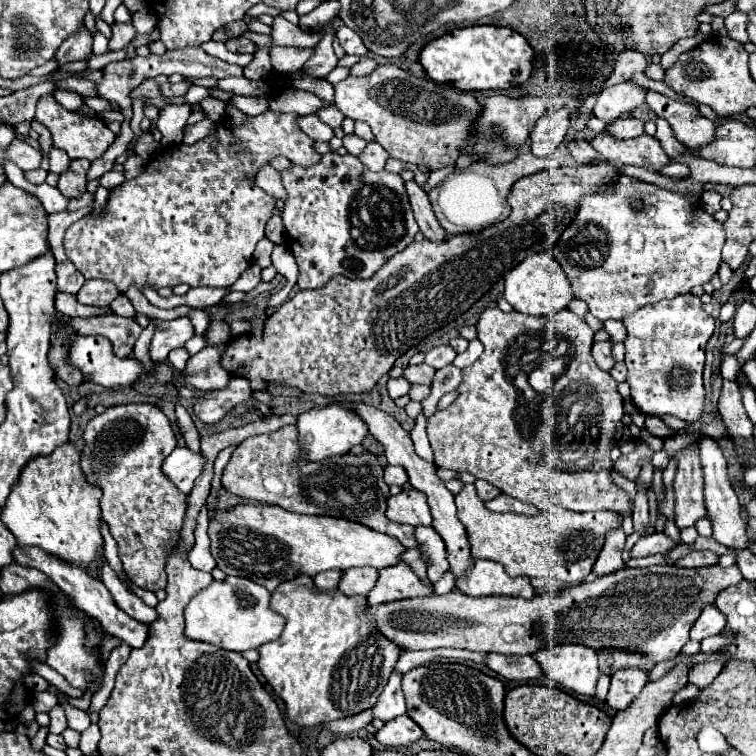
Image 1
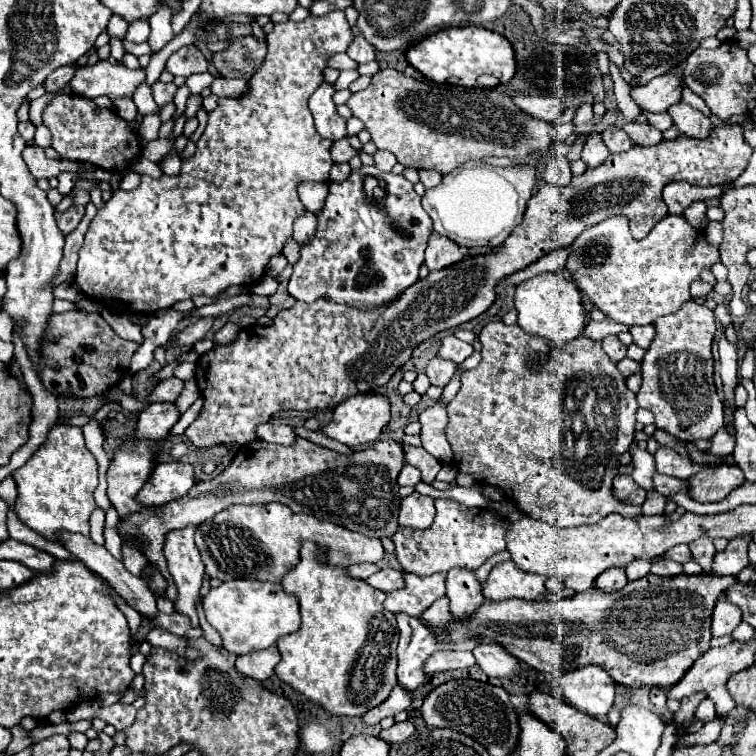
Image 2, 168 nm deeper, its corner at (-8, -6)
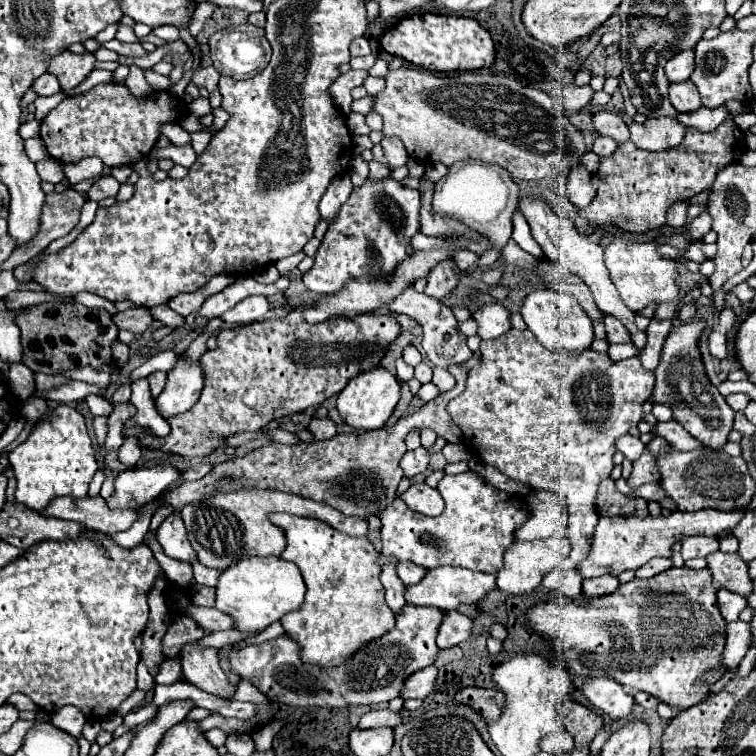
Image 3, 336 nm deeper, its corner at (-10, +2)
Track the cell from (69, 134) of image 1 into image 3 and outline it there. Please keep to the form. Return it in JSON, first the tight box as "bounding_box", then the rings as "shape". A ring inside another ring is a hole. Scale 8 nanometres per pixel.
{"bounding_box":[40,83,182,167],"shape":[[[108,83],[76,97],[66,97],[40,123],[40,139],[52,159],[78,163],[84,157],[100,157],[106,167],[134,165],[146,159],[162,133],[164,123],[182,117],[182,99],[168,91],[154,91],[146,97],[132,95],[124,85]]]}

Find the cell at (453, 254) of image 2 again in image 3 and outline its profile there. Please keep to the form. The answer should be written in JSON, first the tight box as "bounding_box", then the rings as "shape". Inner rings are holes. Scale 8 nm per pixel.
{"bounding_box":[424,261,458,301],"shape":[[[446,261],[446,263],[440,263],[440,267],[434,267],[434,271],[430,273],[430,279],[426,283],[424,293],[432,299],[442,301],[456,285],[458,285],[456,267],[452,261]]]}

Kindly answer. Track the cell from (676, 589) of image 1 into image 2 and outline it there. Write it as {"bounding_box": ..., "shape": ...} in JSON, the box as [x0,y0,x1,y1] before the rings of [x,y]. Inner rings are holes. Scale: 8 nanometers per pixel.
{"bounding_box":[436,573,740,687],"shape":[[[648,573],[642,579],[628,581],[622,589],[614,593],[604,593],[596,587],[590,587],[586,593],[576,593],[566,599],[556,601],[524,601],[524,599],[502,599],[488,601],[474,609],[464,619],[452,619],[446,629],[436,629],[436,637],[446,643],[482,639],[496,641],[518,661],[538,669],[548,671],[552,675],[562,675],[568,669],[576,669],[580,665],[596,663],[600,665],[616,683],[624,685],[656,685],[656,687],[672,687],[684,671],[704,653],[710,643],[710,617],[714,603],[724,593],[724,589],[740,583],[736,577],[716,577],[716,575],[676,575],[662,577]]]}

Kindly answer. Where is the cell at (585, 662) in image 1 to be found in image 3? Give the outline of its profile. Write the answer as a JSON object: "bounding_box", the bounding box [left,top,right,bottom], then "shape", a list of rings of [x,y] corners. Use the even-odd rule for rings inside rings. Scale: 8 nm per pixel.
{"bounding_box":[582,679,634,721],"shape":[[[590,679],[588,683],[584,683],[582,691],[596,709],[600,709],[614,721],[624,719],[632,713],[634,697],[620,683],[614,683],[614,679]]]}

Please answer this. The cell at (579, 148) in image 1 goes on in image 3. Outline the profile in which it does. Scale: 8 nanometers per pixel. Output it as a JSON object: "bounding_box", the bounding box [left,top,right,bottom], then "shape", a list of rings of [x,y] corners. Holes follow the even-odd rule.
{"bounding_box":[592,137,618,157],"shape":[[[600,137],[600,139],[596,139],[594,141],[594,147],[592,147],[592,151],[596,153],[596,155],[600,155],[600,157],[608,157],[612,151],[616,151],[618,149],[618,143],[614,141],[614,139],[610,139],[610,137]]]}

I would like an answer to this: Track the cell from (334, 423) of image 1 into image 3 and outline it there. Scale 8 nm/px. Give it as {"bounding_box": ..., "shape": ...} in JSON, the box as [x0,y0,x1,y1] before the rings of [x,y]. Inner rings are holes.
{"bounding_box":[336,365,400,431],"shape":[[[378,365],[378,367],[374,367],[370,371],[364,371],[364,373],[360,373],[354,379],[348,381],[348,385],[338,395],[336,409],[340,411],[342,419],[350,427],[370,431],[370,429],[384,427],[384,423],[392,415],[398,401],[400,401],[400,381],[388,369]]]}

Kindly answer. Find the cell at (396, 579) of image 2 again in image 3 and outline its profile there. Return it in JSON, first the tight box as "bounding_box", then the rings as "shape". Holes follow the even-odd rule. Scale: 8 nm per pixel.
{"bounding_box":[398,561,428,585],"shape":[[[404,561],[404,563],[398,565],[398,577],[400,577],[406,585],[418,583],[426,573],[428,573],[426,567],[420,567],[420,565],[410,563],[410,561]]]}

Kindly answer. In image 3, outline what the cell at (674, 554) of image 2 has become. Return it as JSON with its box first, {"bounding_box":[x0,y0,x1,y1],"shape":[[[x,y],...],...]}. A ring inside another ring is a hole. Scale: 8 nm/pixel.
{"bounding_box":[682,537,718,559],"shape":[[[690,537],[682,541],[682,557],[684,559],[692,559],[692,557],[706,557],[710,553],[718,551],[718,539],[716,537]]]}

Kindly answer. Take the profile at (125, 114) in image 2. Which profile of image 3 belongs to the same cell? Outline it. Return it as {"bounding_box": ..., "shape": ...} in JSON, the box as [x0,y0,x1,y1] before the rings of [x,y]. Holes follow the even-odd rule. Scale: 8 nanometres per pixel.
{"bounding_box":[124,67,154,97],"shape":[[[130,67],[130,75],[128,75],[128,79],[124,81],[124,85],[126,85],[134,95],[140,95],[140,97],[154,93],[154,89],[146,83],[144,73],[142,73],[140,69],[136,69],[136,67]]]}

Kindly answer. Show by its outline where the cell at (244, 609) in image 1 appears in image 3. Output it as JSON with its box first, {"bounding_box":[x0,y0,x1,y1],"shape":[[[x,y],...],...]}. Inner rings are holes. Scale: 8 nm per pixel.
{"bounding_box":[216,557,306,633],"shape":[[[244,557],[220,575],[216,585],[216,607],[234,619],[238,631],[260,633],[286,613],[296,611],[304,603],[304,593],[306,585],[294,563],[282,557]]]}

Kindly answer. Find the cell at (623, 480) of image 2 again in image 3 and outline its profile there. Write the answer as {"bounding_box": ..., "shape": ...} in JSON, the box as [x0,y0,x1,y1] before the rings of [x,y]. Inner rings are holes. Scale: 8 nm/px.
{"bounding_box":[594,479,648,517],"shape":[[[604,479],[598,487],[598,495],[594,501],[596,513],[600,517],[646,517],[648,515],[648,507],[644,499],[628,499],[626,495],[622,495],[616,485],[614,479]]]}

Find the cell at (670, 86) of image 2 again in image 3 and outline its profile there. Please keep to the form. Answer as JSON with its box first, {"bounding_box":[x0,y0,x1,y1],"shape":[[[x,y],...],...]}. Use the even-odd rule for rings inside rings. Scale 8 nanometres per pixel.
{"bounding_box":[666,49,694,81],"shape":[[[684,49],[676,53],[668,63],[666,63],[666,75],[670,81],[686,81],[690,79],[694,71],[694,49]]]}

